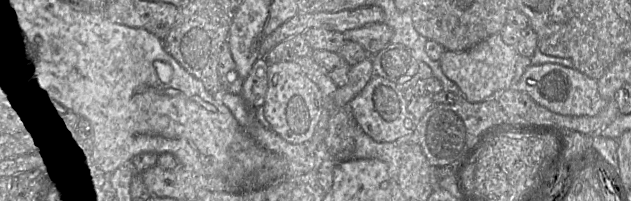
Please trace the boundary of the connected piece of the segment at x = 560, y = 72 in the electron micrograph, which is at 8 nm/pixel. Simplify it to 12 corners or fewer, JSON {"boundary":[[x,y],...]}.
{"boundary":[[556,63],[529,66],[511,88],[565,116],[607,105],[598,80]]}

